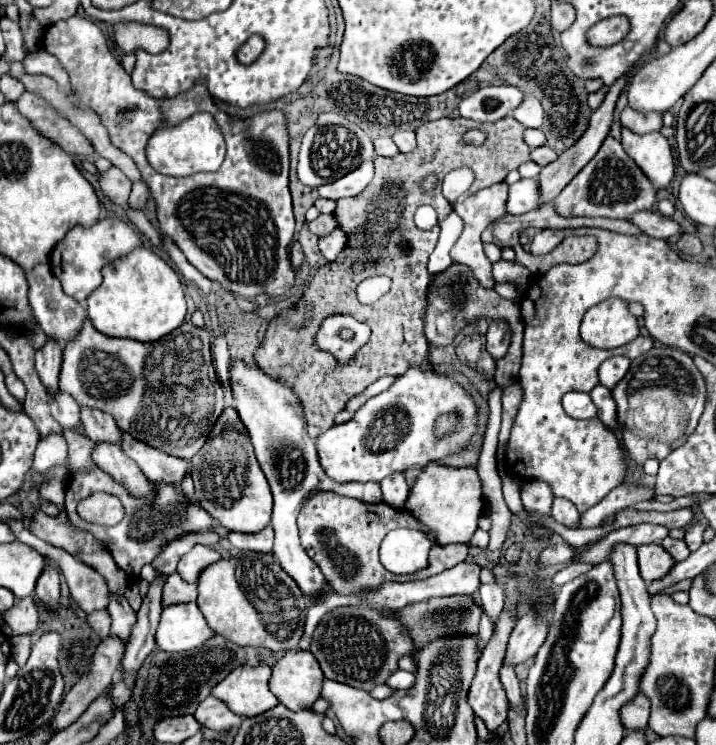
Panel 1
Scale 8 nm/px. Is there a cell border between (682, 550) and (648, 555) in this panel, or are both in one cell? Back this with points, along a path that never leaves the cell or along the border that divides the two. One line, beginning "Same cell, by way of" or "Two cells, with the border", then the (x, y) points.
Two cells, with the border (660, 544), (661, 546), (663, 546), (663, 548), (665, 548), (665, 550), (669, 554), (671, 554), (673, 560), (676, 563)

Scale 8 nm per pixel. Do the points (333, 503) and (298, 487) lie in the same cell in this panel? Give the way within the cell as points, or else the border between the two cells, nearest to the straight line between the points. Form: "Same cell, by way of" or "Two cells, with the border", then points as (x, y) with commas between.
Two cells, with the border (304, 550), (300, 543), (296, 521), (308, 497), (321, 492), (334, 492), (341, 496), (357, 498), (357, 500), (362, 500), (369, 504), (384, 501)

